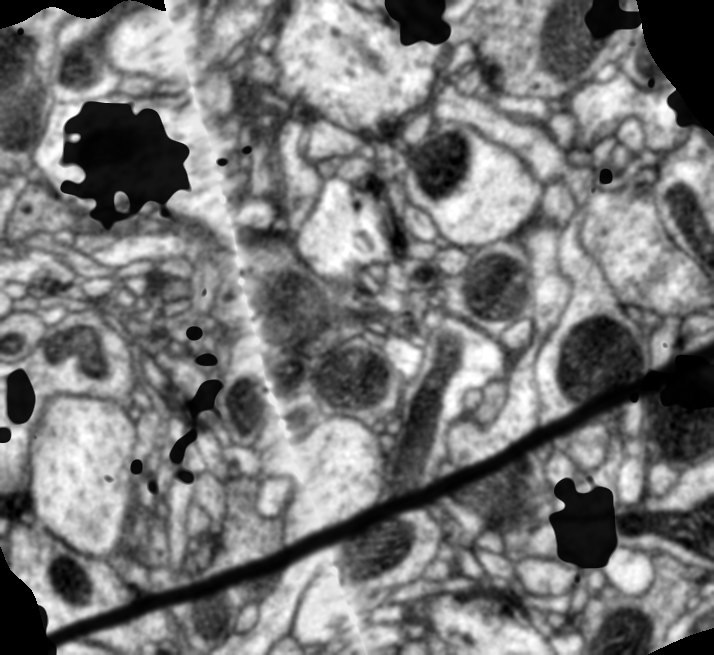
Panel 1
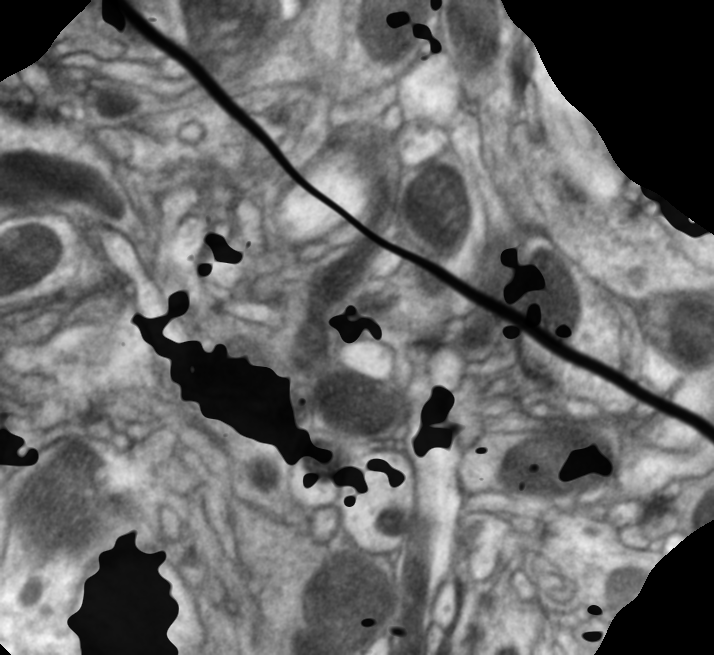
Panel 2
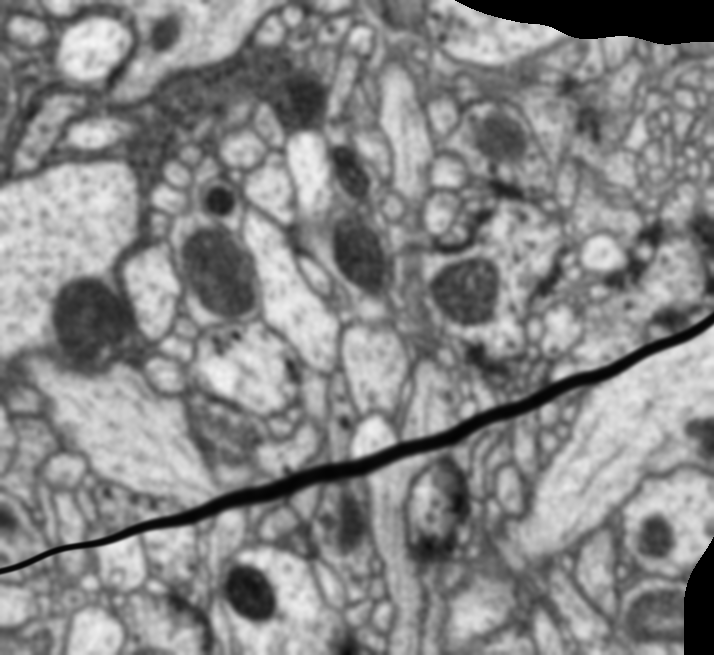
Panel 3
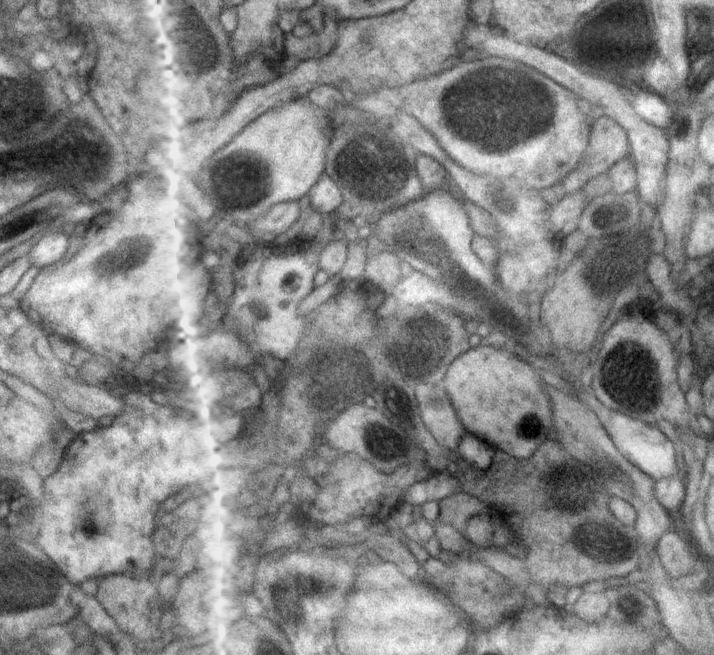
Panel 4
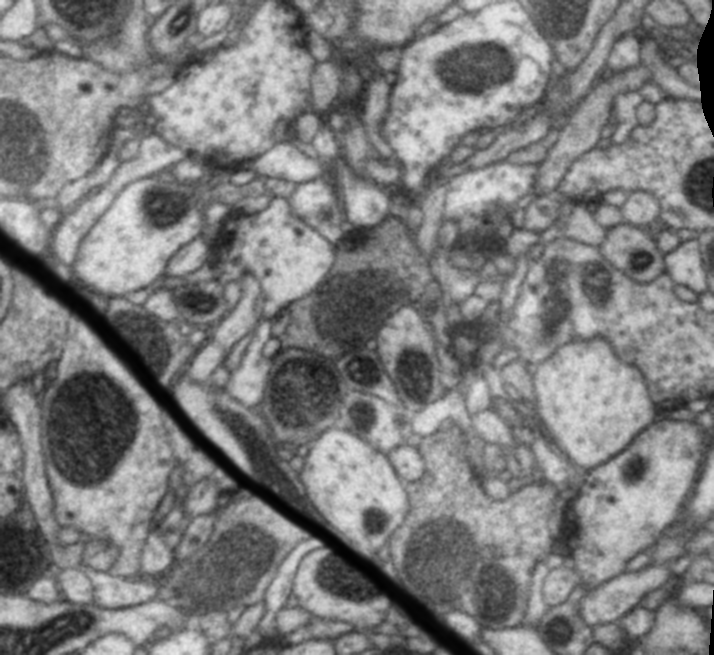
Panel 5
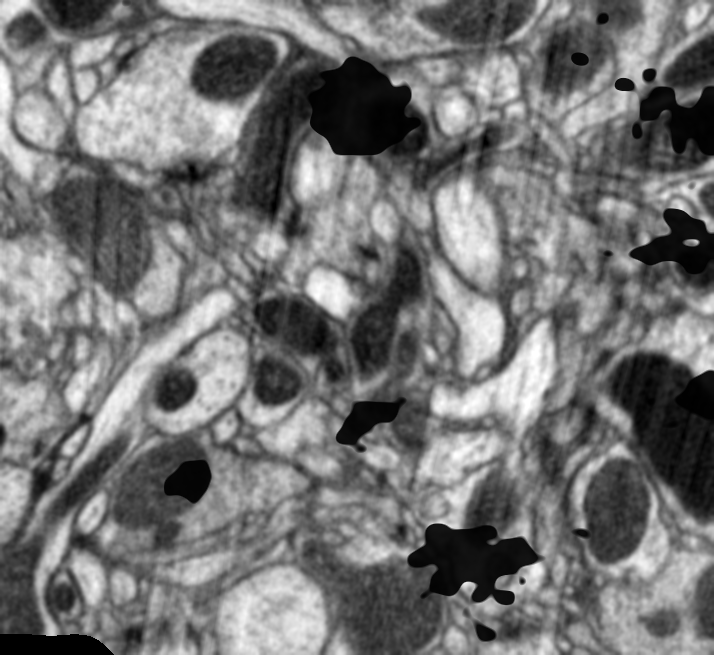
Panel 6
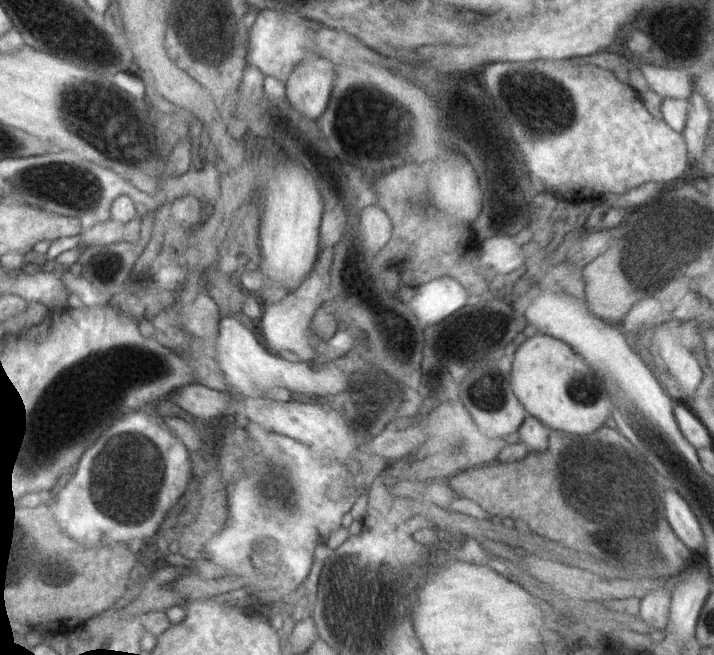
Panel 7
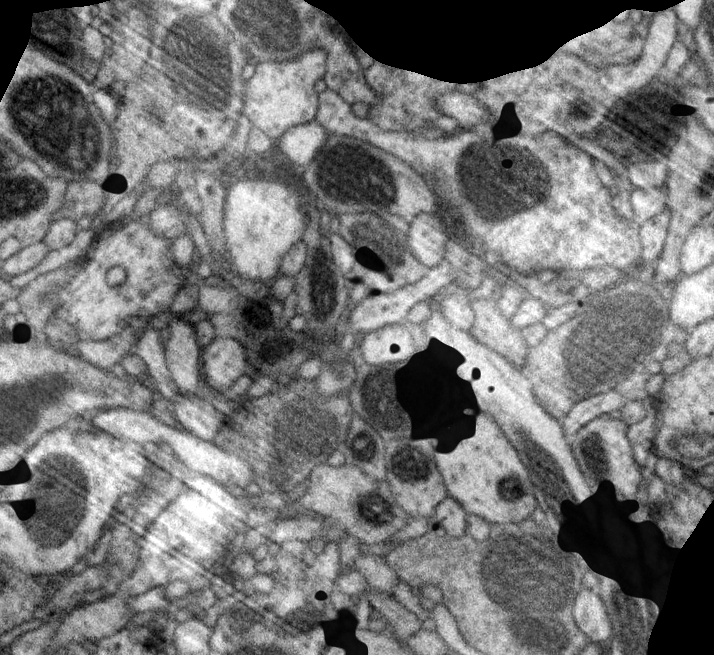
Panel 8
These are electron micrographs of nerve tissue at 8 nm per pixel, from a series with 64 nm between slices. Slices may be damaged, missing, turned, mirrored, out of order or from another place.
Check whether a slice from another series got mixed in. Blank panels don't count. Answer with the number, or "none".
3

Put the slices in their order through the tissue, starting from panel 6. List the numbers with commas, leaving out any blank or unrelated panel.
6, 7, 2, 8, 5, 1, 4

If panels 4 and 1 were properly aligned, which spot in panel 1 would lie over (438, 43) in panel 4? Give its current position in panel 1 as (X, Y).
(651, 295)

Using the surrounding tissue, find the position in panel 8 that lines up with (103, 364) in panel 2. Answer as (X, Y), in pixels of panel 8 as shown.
(199, 536)

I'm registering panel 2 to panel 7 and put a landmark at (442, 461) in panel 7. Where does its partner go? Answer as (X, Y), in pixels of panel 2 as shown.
(240, 474)

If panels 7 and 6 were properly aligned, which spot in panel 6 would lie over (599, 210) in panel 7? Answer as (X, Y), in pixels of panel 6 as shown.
(169, 191)

